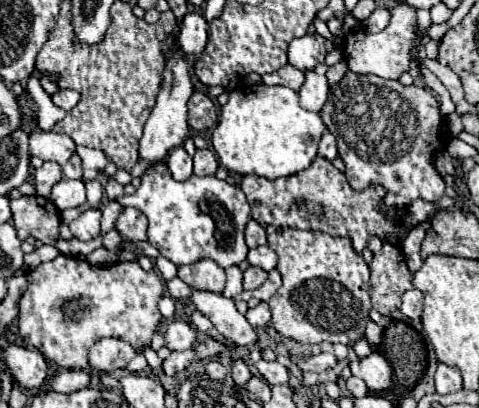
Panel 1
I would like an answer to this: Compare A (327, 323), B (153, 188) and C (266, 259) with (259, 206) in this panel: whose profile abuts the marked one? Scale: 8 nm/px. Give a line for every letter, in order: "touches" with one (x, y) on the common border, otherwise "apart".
A: touches (320, 230)
B: touches (246, 198)
C: apart

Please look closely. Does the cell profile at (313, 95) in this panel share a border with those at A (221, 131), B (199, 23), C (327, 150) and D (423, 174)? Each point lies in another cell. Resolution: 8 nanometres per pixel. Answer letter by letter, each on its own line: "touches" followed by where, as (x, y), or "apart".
A: touches (305, 108)
B: apart
C: apart
D: touches (327, 99)

